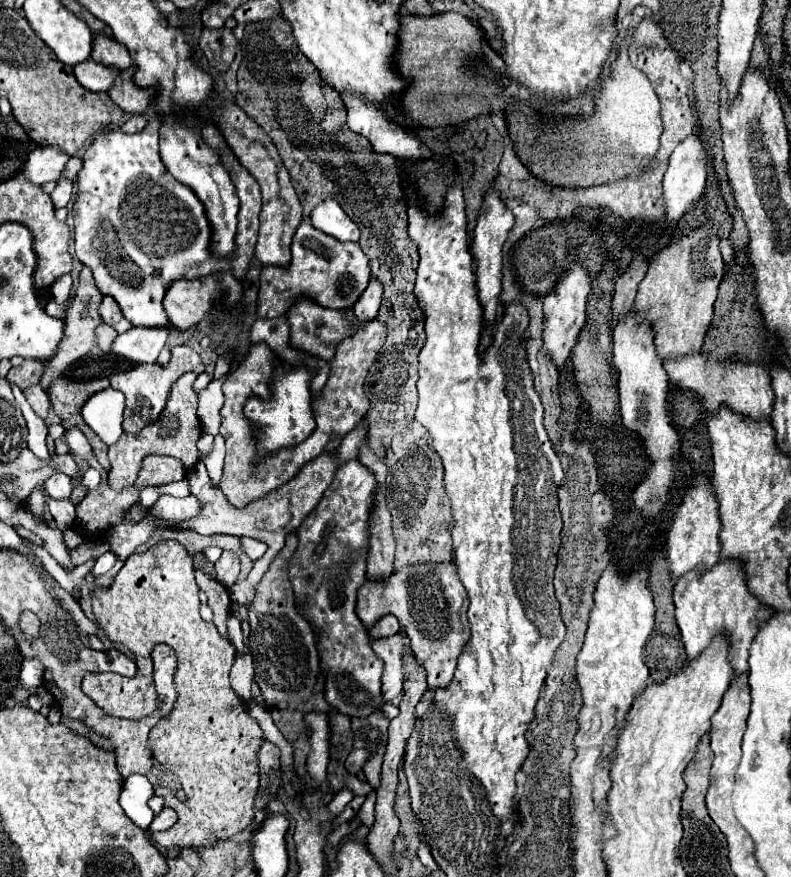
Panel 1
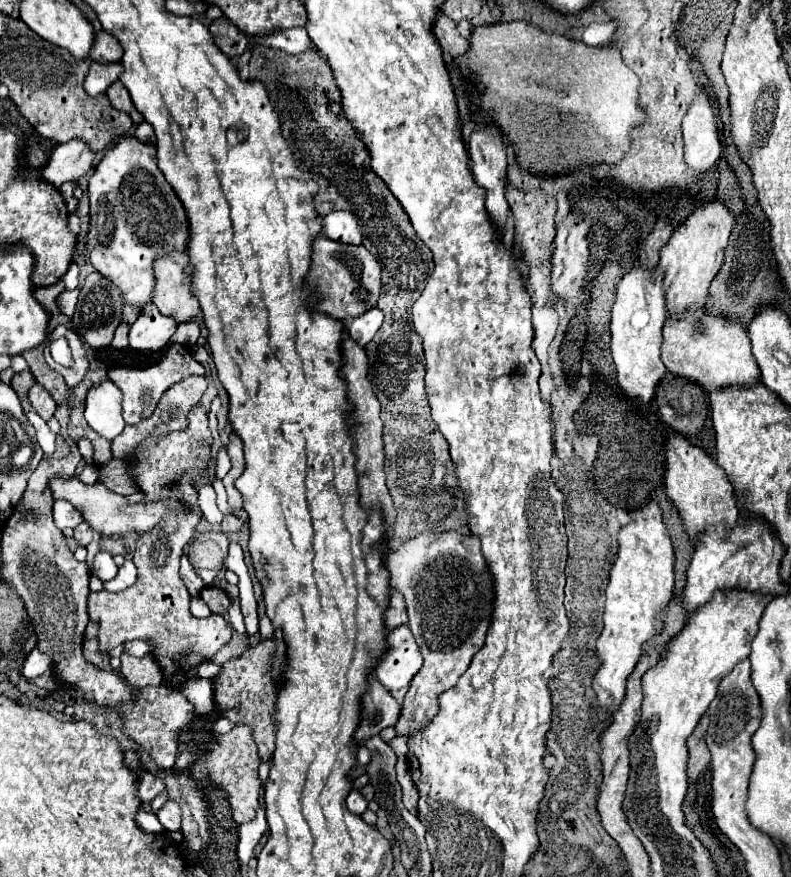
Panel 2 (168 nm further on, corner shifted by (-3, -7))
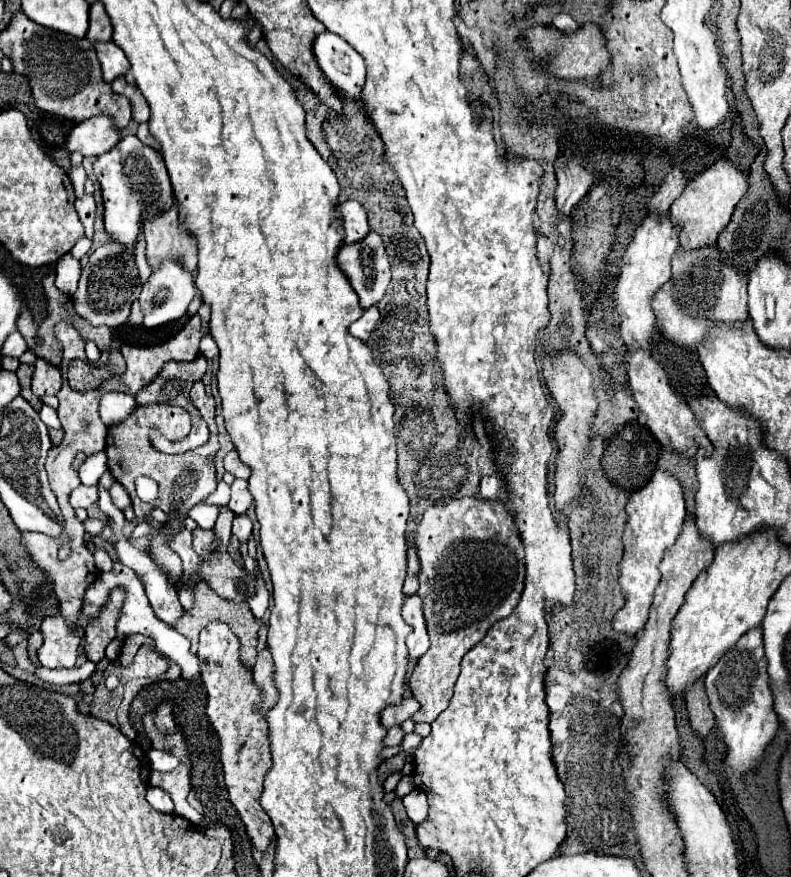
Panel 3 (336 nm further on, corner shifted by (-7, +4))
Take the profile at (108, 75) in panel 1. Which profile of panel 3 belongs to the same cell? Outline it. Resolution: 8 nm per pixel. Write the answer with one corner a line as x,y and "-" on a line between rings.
96,43
94,47
102,67
102,77
106,83
112,83
118,75
126,73
126,69
130,67
128,57
124,55
124,51
120,51
116,43

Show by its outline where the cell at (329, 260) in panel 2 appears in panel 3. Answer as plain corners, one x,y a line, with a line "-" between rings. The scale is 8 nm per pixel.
370,231
364,239
360,239
356,243
350,243
350,245
344,243
338,249
336,261
338,261
340,271
348,277
352,289
358,293
362,309
372,307
372,305
376,305
382,299
382,295
384,295
384,291
386,291
386,287
390,283
390,263
388,263
386,249
384,249
384,243
382,243
378,233

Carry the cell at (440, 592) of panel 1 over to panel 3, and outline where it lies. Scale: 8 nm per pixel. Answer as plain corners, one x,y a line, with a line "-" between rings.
478,497
452,499
446,505
430,507
408,541
416,545
420,559
418,595
424,603
424,617
430,635
430,649
418,659
408,681
412,697
420,703
420,709
412,715
412,721
432,723
434,717
438,717
452,699
452,689
460,675
462,657
482,641
486,631
498,619
510,615
518,605
524,587
524,553
522,541
518,541
518,531
514,531
510,515
502,503
490,503

